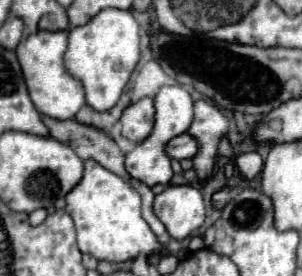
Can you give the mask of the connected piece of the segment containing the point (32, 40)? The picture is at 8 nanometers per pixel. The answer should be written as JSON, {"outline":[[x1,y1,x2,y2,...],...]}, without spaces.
{"outline":[[38,31,34,35,28,35,16,49,34,107,42,115,52,115,52,119,74,119,80,107,84,105,82,85,74,77,70,77,62,65,66,45,68,45,68,31,56,31,56,33]]}

